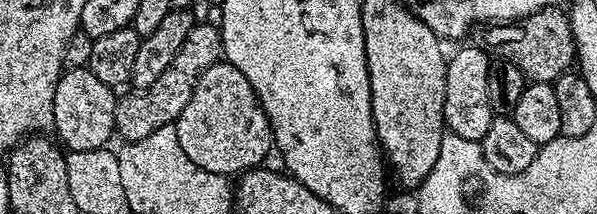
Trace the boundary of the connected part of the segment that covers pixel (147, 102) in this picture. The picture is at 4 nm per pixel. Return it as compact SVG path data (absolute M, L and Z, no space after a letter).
M193 22L186 41L182 41L182 49L178 49L178 57L170 61L166 73L154 81L154 85L143 89L133 90L133 95L128 95L116 104L114 121L116 122L115 134L121 135L124 143L142 141L142 137L150 137L154 129L173 126L176 118L186 109L190 101L190 93L194 93L194 85L198 85L198 77L210 69L210 65L218 62L222 55L222 44L220 41L220 29L215 22L200 23Z

